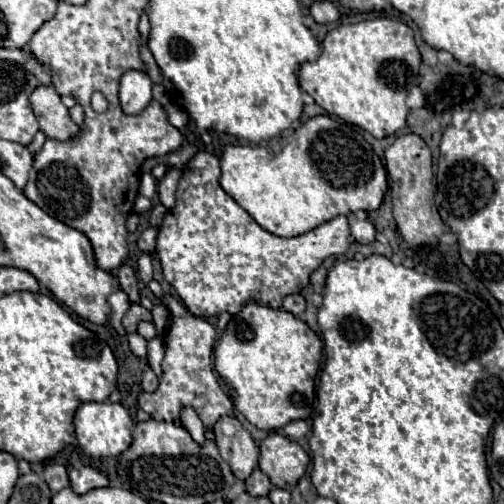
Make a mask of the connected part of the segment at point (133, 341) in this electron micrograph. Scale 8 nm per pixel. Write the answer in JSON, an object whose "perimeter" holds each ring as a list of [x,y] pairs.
{"perimeter":[[[130,333],[128,343],[130,343],[130,351],[136,357],[146,357],[146,339],[144,337],[140,337],[138,333]]]}

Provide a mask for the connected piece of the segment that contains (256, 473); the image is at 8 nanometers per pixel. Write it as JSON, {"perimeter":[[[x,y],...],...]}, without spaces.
{"perimeter":[[[254,469],[252,475],[246,479],[246,491],[252,497],[266,497],[270,493],[270,489],[272,489],[272,483],[260,469]]]}

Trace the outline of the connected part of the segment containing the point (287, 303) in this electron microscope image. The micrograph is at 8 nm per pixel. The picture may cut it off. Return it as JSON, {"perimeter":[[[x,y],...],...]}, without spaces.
{"perimeter":[[[288,295],[282,303],[282,309],[292,313],[292,315],[300,315],[306,309],[306,301],[302,295]]]}

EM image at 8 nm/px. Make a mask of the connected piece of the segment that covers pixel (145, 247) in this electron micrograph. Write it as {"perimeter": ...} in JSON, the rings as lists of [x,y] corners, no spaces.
{"perimeter":[[[148,227],[146,231],[142,231],[142,235],[138,239],[138,249],[152,253],[154,247],[156,247],[156,235],[158,235],[158,231],[154,227]]]}

